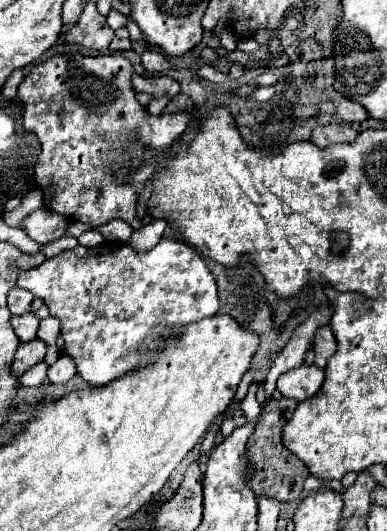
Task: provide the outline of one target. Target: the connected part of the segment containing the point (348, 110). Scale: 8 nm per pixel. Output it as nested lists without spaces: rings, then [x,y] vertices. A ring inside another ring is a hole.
[[[343,99],[343,101],[339,103],[337,111],[335,111],[335,117],[339,117],[339,119],[345,121],[345,123],[359,123],[359,121],[365,121],[369,115],[367,115],[367,111],[365,111],[361,105],[357,105],[355,101]]]

